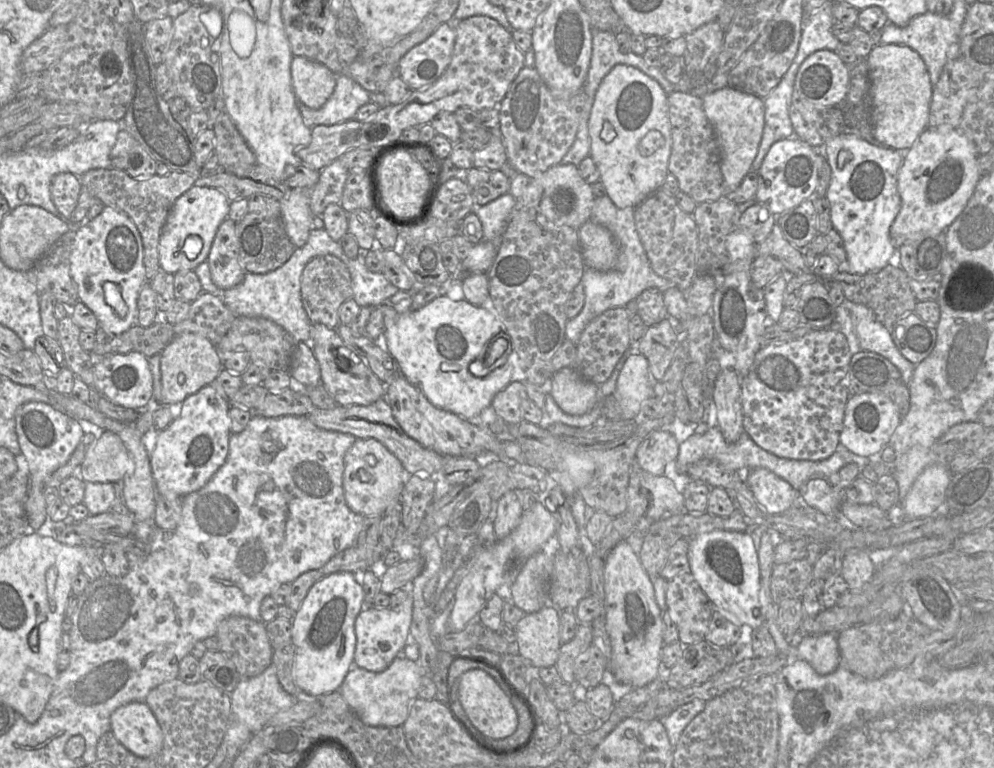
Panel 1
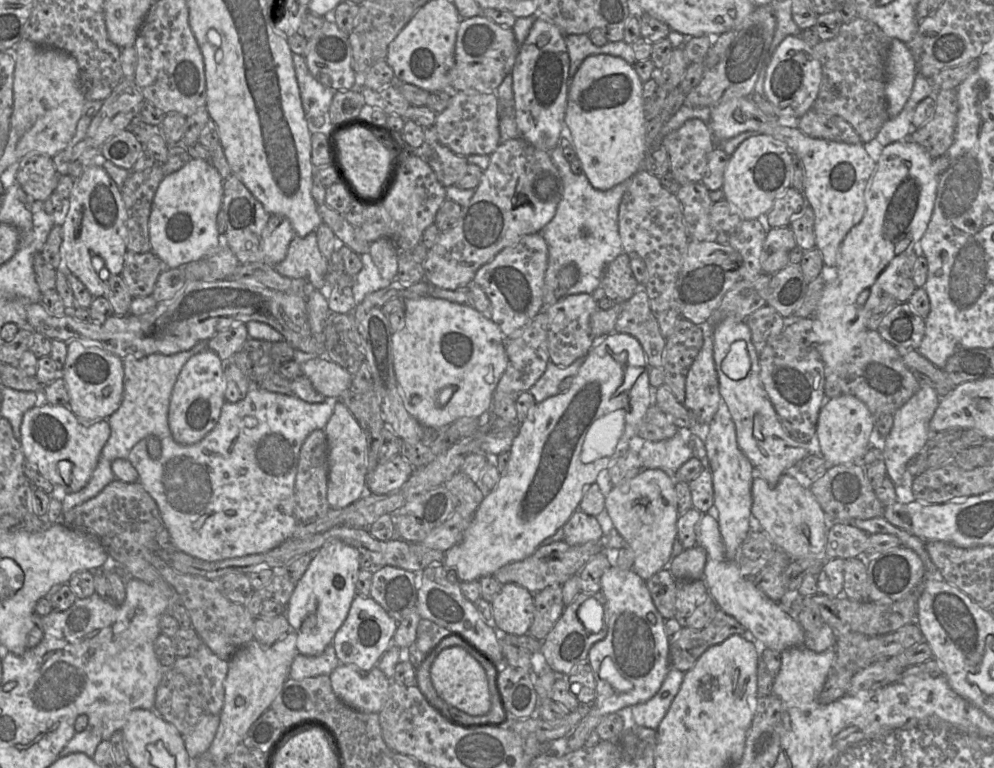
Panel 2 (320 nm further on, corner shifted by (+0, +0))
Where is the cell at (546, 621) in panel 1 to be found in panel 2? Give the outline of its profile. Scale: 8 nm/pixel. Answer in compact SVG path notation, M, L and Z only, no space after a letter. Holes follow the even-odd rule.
M502 584L499 594L491 602L497 627L507 634L529 634L534 620L534 597L526 588L515 584Z

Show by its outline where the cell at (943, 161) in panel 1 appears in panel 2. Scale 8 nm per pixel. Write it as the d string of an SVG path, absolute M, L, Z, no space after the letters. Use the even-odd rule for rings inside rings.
M902 140L883 147L867 185L864 217L843 240L836 264L837 277L834 281L825 284L811 317L812 330L816 336L812 346L821 356L825 382L826 375L832 373L838 365L850 357L852 350L861 345L868 331L868 320L884 294L884 284L898 274L903 261L919 248L933 216L938 177L933 159L921 145L911 140Z

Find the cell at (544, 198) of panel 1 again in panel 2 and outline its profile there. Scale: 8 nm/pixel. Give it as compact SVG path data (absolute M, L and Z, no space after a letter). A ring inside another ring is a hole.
M523 138L500 141L489 156L489 165L483 171L478 187L467 205L461 208L457 224L450 230L440 232L434 246L428 249L422 263L424 280L444 290L466 290L483 265L489 263L501 250L517 243L524 236L539 233L554 217L563 194L563 182L553 163L550 152L536 148Z

